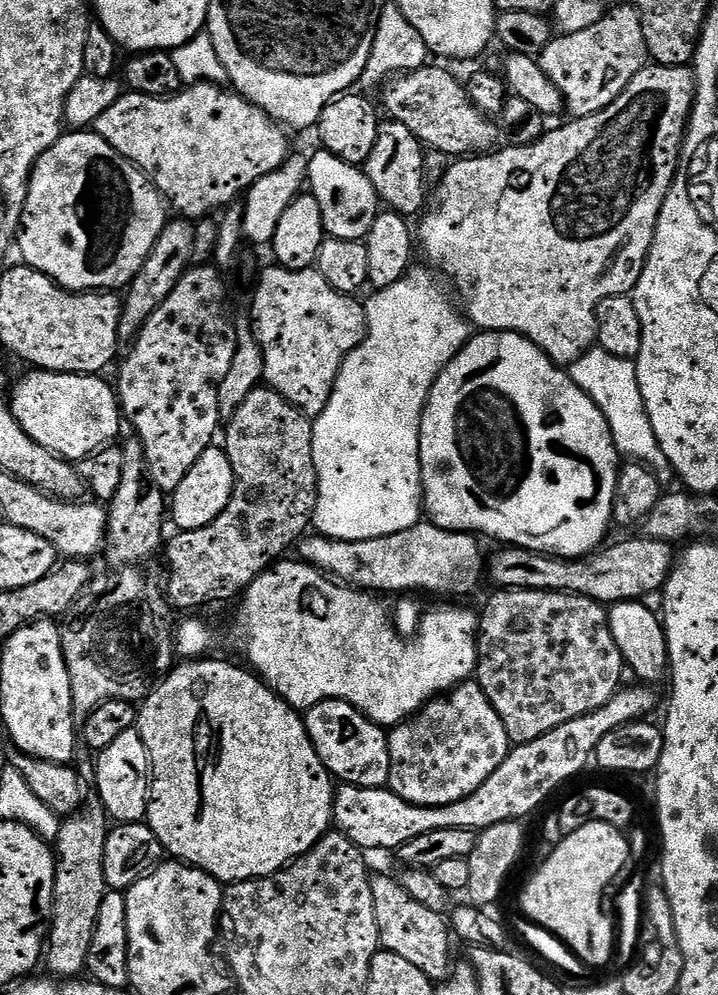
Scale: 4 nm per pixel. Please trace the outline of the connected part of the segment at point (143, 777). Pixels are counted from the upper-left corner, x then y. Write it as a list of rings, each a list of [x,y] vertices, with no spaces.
[[[135,728],[126,730],[115,742],[110,742],[95,757],[96,792],[104,811],[116,824],[138,824],[148,815],[150,765],[148,751]]]

